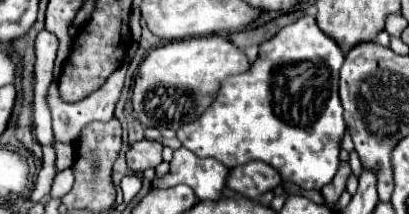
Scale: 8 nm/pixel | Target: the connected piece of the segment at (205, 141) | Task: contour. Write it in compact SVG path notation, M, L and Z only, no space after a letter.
M302 16L280 30L272 40L264 42L256 62L244 74L224 78L212 106L194 122L180 126L176 136L184 148L200 158L216 158L228 168L262 160L276 168L284 180L294 182L304 190L322 190L332 182L340 166L338 154L346 130L338 98L338 72L342 62L344 54L338 44L318 28L312 16Z

